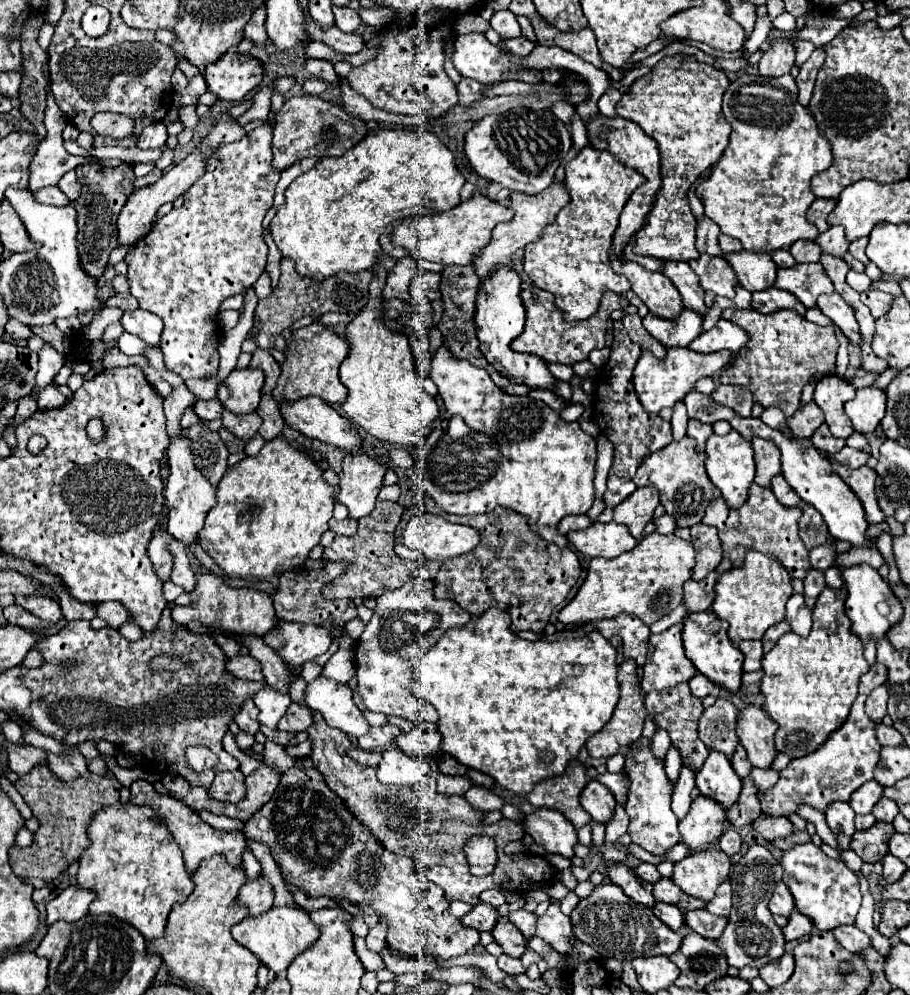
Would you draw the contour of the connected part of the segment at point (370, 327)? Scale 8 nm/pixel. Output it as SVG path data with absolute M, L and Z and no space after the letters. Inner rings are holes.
M379 256L379 264L373 266L373 280L369 286L369 302L355 316L355 320L347 324L347 340L351 344L351 352L343 360L341 370L339 370L339 378L349 390L347 400L343 402L343 410L345 410L347 418L351 418L355 424L359 424L363 430L367 430L377 440L399 444L399 446L415 446L425 438L425 434L421 434L421 432L437 420L439 406L437 406L435 398L429 396L421 384L407 336L405 334L393 334L385 326L383 316L379 314L379 312L383 312L383 294L381 292L383 292L383 286L385 286L385 280L387 280L387 274L391 268L393 268L393 258Z

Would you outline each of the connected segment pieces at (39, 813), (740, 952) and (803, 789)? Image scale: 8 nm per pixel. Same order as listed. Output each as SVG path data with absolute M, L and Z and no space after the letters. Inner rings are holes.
M43 762L37 764L29 774L21 776L15 782L15 788L33 810L33 816L39 818L39 830L33 834L35 838L29 848L9 848L9 864L19 878L41 878L49 882L63 874L89 846L87 828L93 814L101 806L119 802L121 784L111 770L107 772L107 784L93 784L87 776L79 776L73 782L63 782L49 770L49 764Z
M751 846L739 864L733 866L729 882L733 884L733 912L729 914L729 924L725 932L715 940L715 944L725 952L727 964L735 968L755 966L761 968L769 962L775 962L785 952L785 940L781 928L773 922L773 916L767 908L769 896L773 894L775 884L781 880L781 864L771 856L763 846Z
M873 664L867 674L859 680L859 694L853 702L849 718L839 730L835 730L825 744L821 744L813 754L791 760L781 772L775 786L769 790L757 792L761 812L765 816L791 816L801 804L807 804L819 812L825 812L831 802L843 800L849 802L851 794L861 788L865 782L873 780L873 770L879 762L881 744L875 736L875 722L865 714L865 698L869 692L887 680L887 668L883 664Z

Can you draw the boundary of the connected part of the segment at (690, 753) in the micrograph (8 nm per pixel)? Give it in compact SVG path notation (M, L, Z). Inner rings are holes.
M683 682L683 684L677 684L673 688L667 688L667 690L661 690L661 692L649 692L645 696L645 708L655 718L655 724L665 728L671 734L671 740L679 748L683 762L693 772L697 772L697 768L701 768L701 764L705 762L705 756L709 754L709 750L697 736L697 722L703 714L703 706L701 706L701 700L691 694L689 684Z

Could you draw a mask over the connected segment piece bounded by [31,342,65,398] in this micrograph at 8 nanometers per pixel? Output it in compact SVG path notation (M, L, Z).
M45 342L45 346L39 350L39 372L37 372L35 388L31 390L33 398L39 398L39 394L43 392L43 388L53 382L55 374L59 372L59 368L63 364L65 364L65 358L49 342Z

